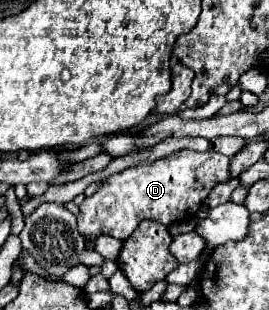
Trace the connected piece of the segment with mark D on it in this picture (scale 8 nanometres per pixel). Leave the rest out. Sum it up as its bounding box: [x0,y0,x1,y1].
[79,149,229,241]

